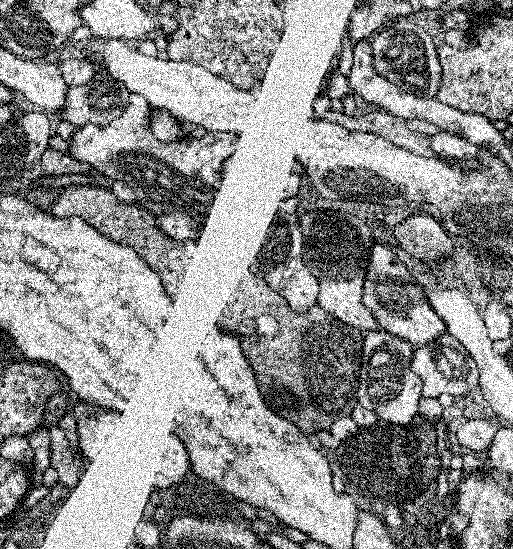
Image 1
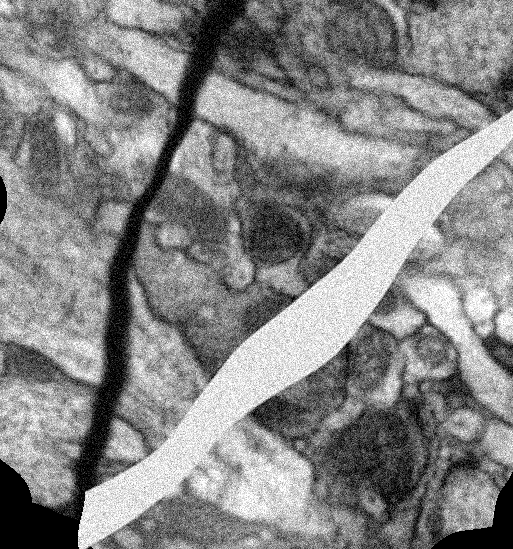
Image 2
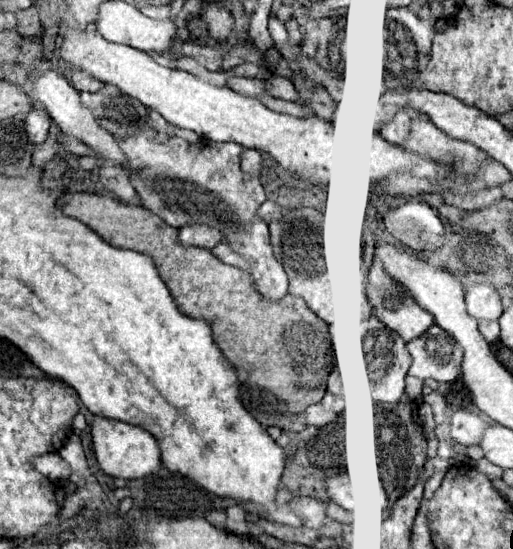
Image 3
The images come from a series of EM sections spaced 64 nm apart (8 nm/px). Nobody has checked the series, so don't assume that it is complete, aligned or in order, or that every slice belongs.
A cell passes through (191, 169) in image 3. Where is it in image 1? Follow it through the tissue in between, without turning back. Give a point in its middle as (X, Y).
(185, 175)

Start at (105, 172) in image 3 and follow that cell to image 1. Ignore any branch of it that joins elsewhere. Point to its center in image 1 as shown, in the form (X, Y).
(122, 190)

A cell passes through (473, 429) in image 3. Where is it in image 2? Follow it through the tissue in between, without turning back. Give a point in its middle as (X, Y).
(467, 424)

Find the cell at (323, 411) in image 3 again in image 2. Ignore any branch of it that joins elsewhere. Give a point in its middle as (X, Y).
(335, 421)

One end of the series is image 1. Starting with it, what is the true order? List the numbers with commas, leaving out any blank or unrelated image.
1, 2, 3

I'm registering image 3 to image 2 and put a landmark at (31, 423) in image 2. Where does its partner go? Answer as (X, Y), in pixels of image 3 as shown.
(6, 433)

